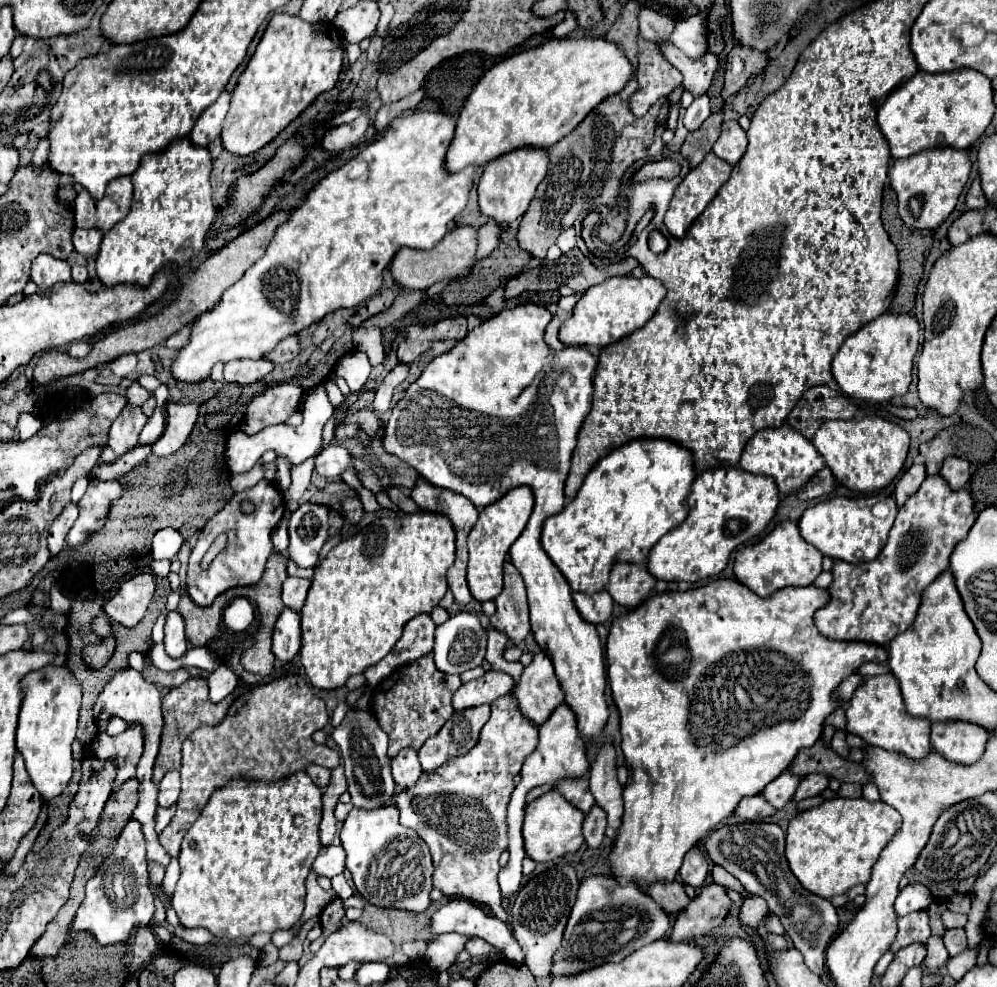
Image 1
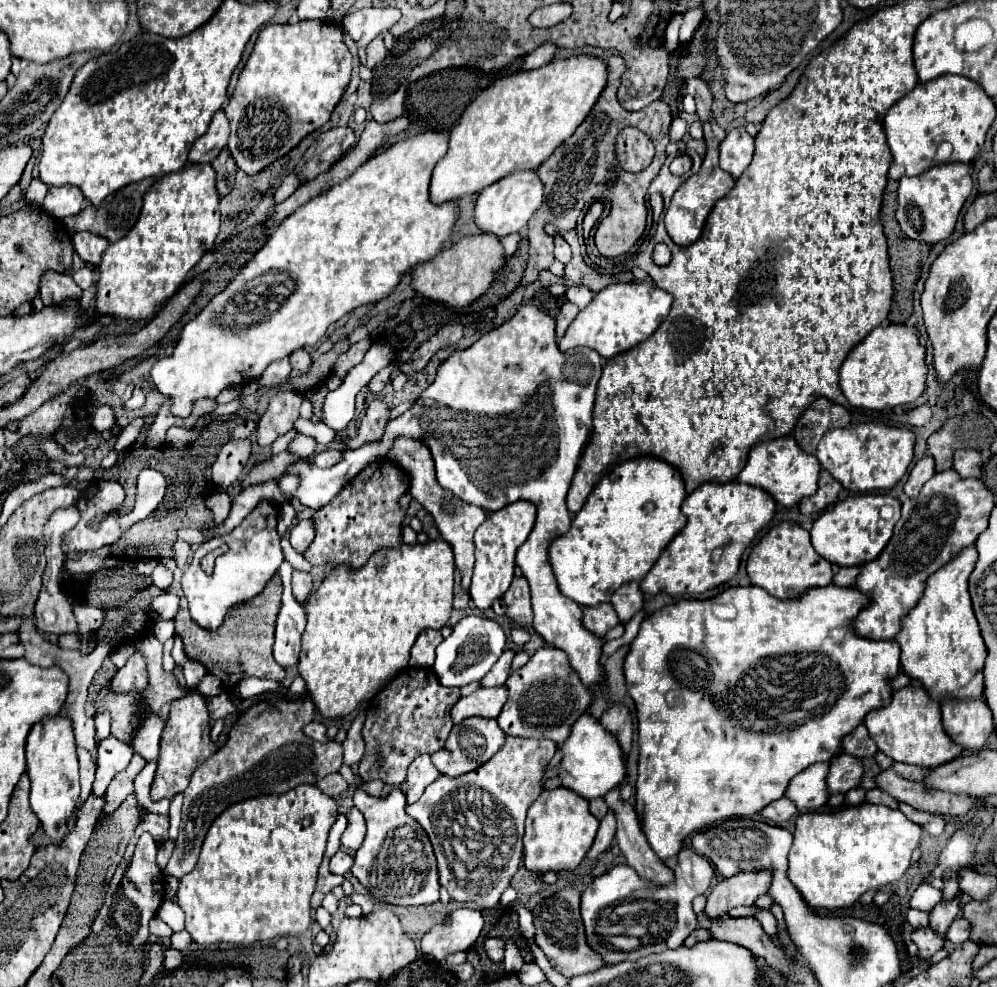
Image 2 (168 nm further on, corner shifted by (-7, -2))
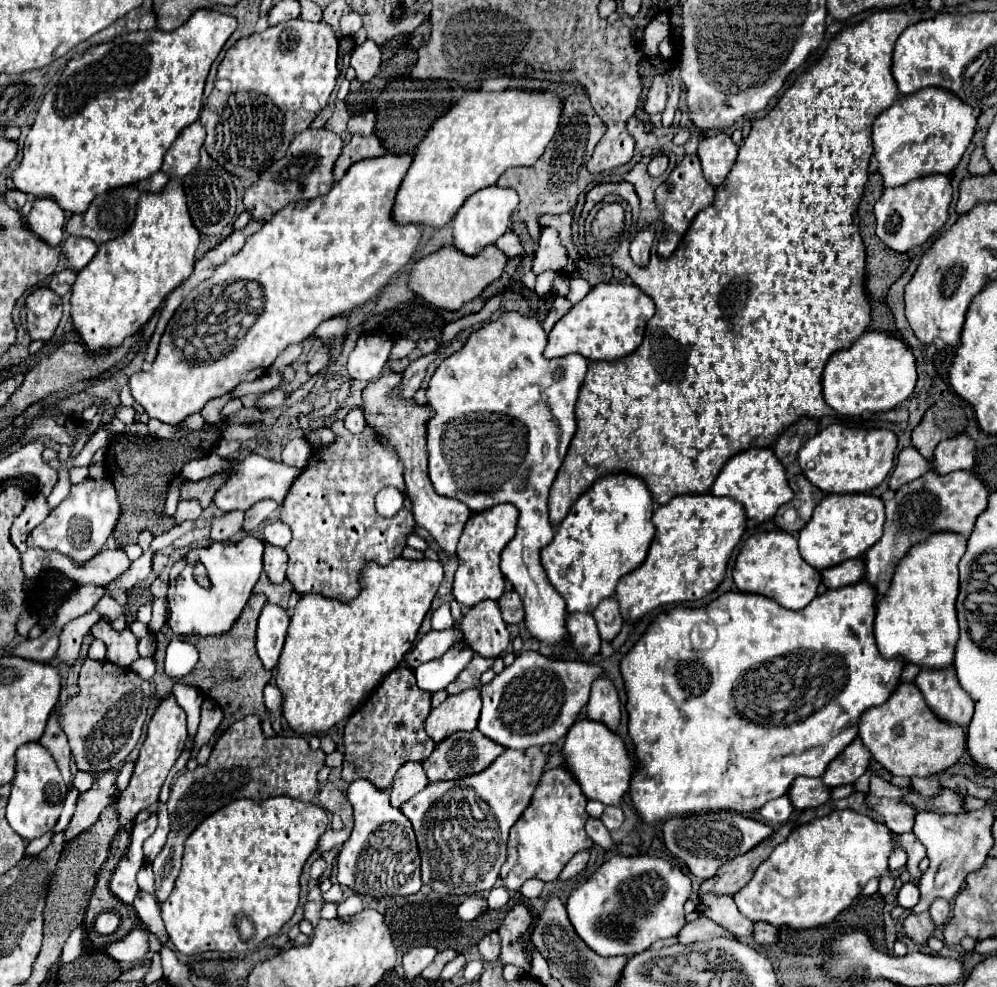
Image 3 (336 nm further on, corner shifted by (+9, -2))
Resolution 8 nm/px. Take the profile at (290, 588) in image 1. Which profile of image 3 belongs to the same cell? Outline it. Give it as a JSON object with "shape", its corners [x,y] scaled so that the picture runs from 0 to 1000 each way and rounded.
{"shape":[[[267,552],[265,556],[265,579],[273,591],[283,591],[287,587],[287,574],[289,574],[289,562],[285,556]]]}

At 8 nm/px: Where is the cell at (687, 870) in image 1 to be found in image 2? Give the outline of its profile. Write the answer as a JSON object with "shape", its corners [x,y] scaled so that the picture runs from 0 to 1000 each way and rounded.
{"shape":[[[694,860],[680,864],[676,893],[670,899],[658,899],[656,895],[642,891],[642,887],[630,876],[616,878],[614,882],[598,889],[584,905],[584,933],[590,957],[602,966],[610,978],[682,959],[698,941],[694,911],[708,905],[714,889],[716,880],[710,870]]]}

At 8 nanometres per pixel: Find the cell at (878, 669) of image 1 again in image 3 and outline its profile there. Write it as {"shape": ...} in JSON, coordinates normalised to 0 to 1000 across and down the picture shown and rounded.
{"shape":[[[923,680],[919,686],[919,696],[925,700],[931,716],[937,724],[949,733],[971,737],[977,712],[969,700],[965,700],[959,680]]]}

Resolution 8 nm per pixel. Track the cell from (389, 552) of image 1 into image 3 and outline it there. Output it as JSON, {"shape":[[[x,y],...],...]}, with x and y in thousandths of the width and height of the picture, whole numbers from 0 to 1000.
{"shape":[[[397,564],[389,572],[381,574],[379,570],[369,570],[361,583],[361,601],[353,609],[325,607],[325,603],[311,601],[303,603],[295,623],[291,627],[287,651],[277,676],[277,694],[283,700],[285,708],[285,728],[289,735],[303,745],[325,743],[335,737],[339,730],[349,728],[369,704],[383,692],[389,680],[397,678],[407,660],[411,660],[419,637],[425,629],[425,623],[431,617],[431,611],[445,587],[443,570],[433,566],[403,566]]]}

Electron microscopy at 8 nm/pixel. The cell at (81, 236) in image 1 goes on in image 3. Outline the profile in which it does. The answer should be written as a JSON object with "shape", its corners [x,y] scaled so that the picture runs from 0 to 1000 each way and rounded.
{"shape":[[[66,240],[62,250],[64,250],[68,266],[74,275],[80,275],[82,271],[86,271],[98,254],[98,250],[90,242],[76,242],[76,240]]]}

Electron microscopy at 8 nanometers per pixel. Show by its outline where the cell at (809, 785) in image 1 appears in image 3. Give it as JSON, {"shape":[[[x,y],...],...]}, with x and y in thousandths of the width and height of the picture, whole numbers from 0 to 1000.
{"shape":[[[859,747],[835,773],[830,773],[824,791],[828,797],[843,797],[843,795],[853,795],[857,793],[863,785],[869,783],[873,773],[873,763],[865,755],[865,751]]]}

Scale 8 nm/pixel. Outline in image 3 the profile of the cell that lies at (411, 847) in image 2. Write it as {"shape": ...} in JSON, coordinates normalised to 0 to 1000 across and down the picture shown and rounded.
{"shape":[[[355,791],[347,807],[355,820],[355,840],[339,866],[339,895],[359,907],[371,909],[409,909],[421,903],[421,864],[411,832],[401,820],[391,816],[391,805],[373,793]]]}

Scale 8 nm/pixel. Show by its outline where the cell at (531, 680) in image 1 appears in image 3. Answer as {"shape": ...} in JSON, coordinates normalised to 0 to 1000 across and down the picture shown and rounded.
{"shape":[[[524,660],[512,676],[506,676],[491,692],[483,694],[483,722],[479,741],[508,759],[558,753],[564,749],[578,724],[590,710],[594,690],[604,682],[600,674],[586,670],[552,668],[540,660]]]}

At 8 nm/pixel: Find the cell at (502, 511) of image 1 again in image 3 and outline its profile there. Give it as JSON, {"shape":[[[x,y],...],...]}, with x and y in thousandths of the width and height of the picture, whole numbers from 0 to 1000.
{"shape":[[[497,512],[493,516],[475,520],[465,532],[459,548],[459,579],[455,585],[453,603],[461,613],[475,615],[485,607],[495,607],[506,601],[506,583],[502,579],[502,558],[514,548],[520,530],[520,516],[514,512]]]}

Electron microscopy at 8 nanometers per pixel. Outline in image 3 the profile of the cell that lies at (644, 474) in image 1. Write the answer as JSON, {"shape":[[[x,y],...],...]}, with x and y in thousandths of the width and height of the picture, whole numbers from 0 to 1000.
{"shape":[[[610,479],[582,502],[554,550],[542,560],[550,587],[568,609],[570,621],[594,621],[604,607],[616,603],[622,585],[646,570],[658,542],[654,520],[656,504],[648,487],[638,485],[638,481]]]}

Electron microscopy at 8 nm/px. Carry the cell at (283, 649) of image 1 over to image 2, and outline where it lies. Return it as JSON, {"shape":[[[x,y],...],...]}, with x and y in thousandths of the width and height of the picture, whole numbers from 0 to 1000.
{"shape":[[[285,568],[279,581],[285,591],[285,601],[283,601],[283,615],[281,615],[279,629],[277,629],[274,665],[279,674],[293,676],[299,672],[301,645],[307,635],[307,621],[305,621],[305,615],[301,611],[297,611],[297,607],[293,603],[293,595],[291,595],[293,572],[289,568]]]}

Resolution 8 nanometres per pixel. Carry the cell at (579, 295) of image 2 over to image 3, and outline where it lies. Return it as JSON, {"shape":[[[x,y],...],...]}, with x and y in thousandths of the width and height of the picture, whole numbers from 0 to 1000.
{"shape":[[[574,283],[572,285],[572,293],[570,293],[570,305],[572,307],[580,307],[582,303],[586,303],[588,301],[588,297],[592,295],[594,291],[586,285],[586,283]]]}

